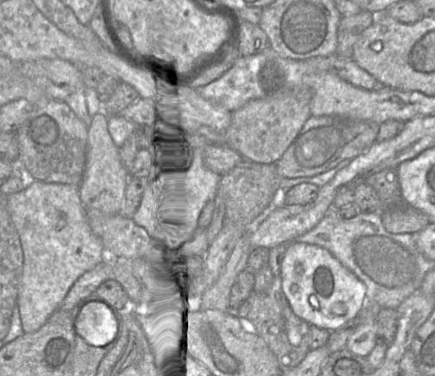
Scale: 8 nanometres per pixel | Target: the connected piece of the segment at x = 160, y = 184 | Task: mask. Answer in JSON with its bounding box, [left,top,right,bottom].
[131,150,221,246]

